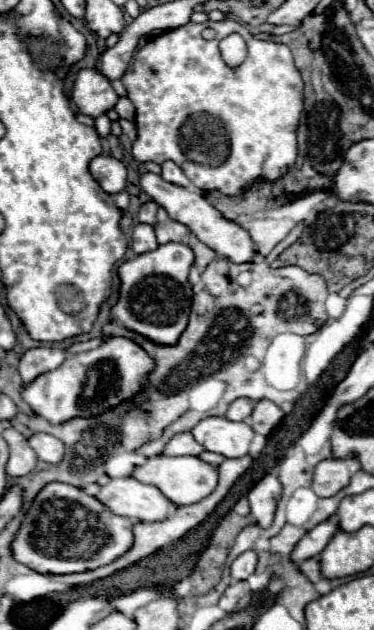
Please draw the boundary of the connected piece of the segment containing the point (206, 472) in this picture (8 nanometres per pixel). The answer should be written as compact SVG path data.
M157 455L157 457L149 457L143 465L135 467L133 475L137 481L147 483L157 487L171 503L175 503L177 507L181 505L193 505L201 499L205 499L207 495L213 493L213 489L217 487L217 467L203 463L199 457L167 457L167 455Z

